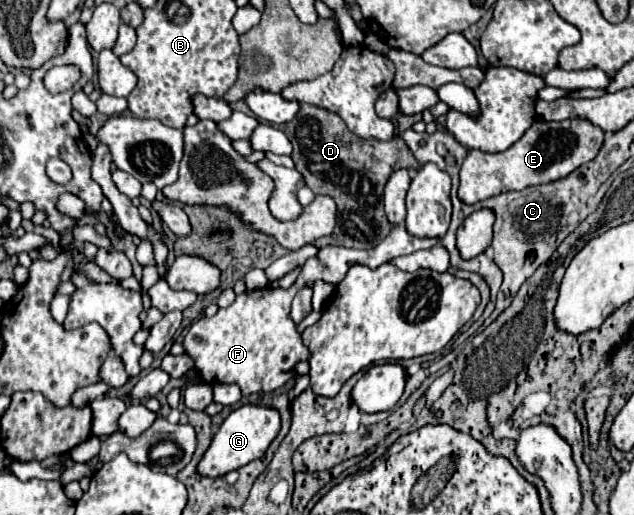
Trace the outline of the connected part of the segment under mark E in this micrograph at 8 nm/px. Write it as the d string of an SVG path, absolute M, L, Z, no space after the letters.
M568 118L560 122L536 120L532 128L528 128L528 132L504 152L490 154L482 150L470 150L460 170L458 196L466 204L476 204L502 192L554 182L568 176L578 166L594 160L602 144L604 132L586 118Z

